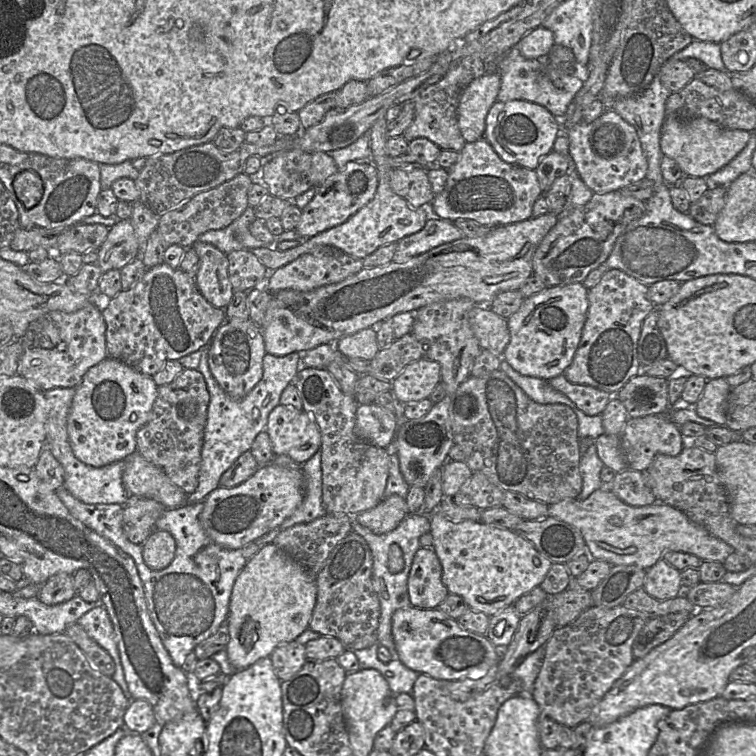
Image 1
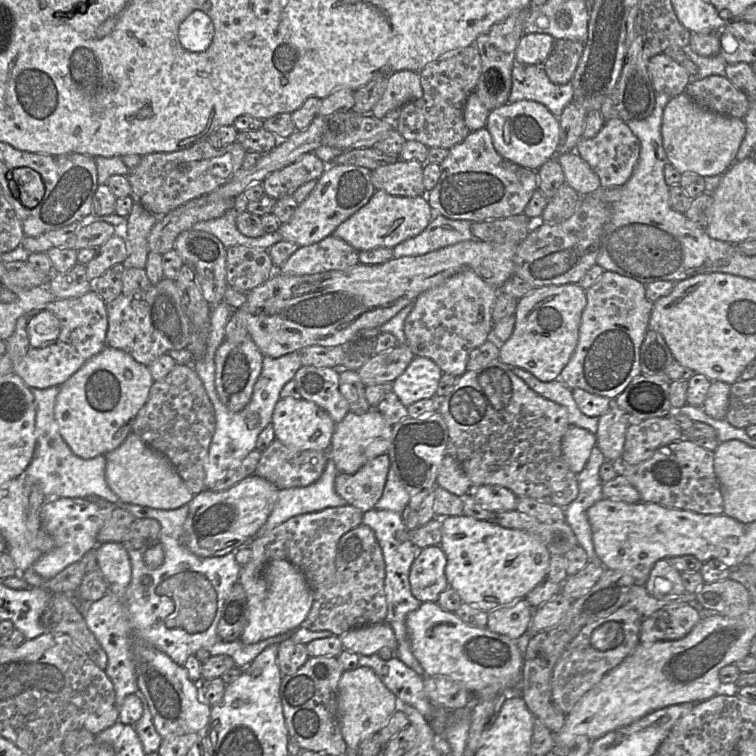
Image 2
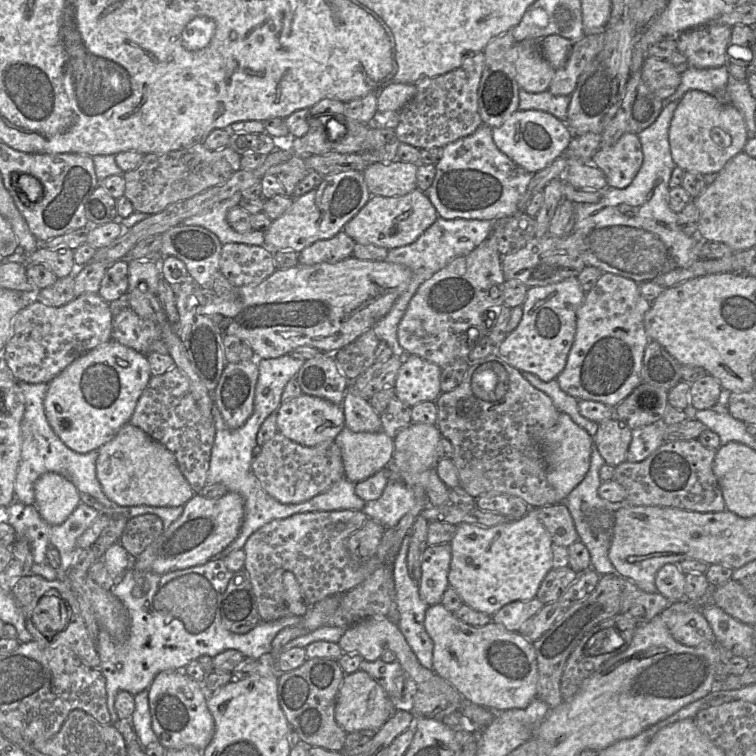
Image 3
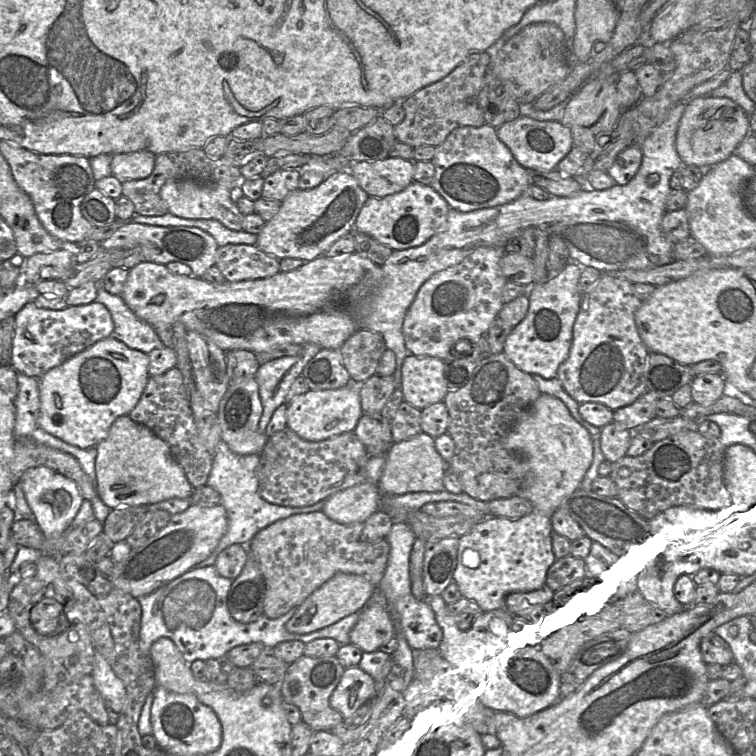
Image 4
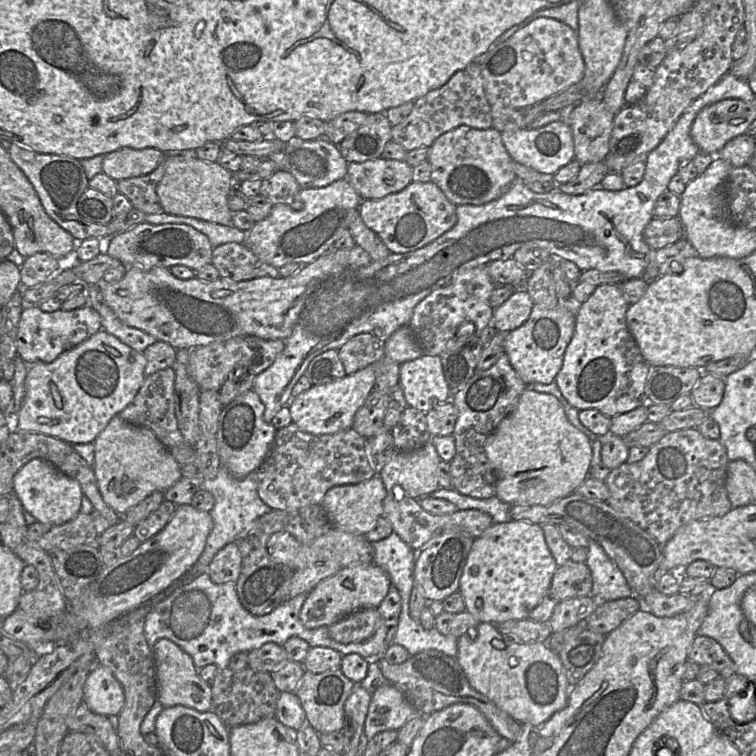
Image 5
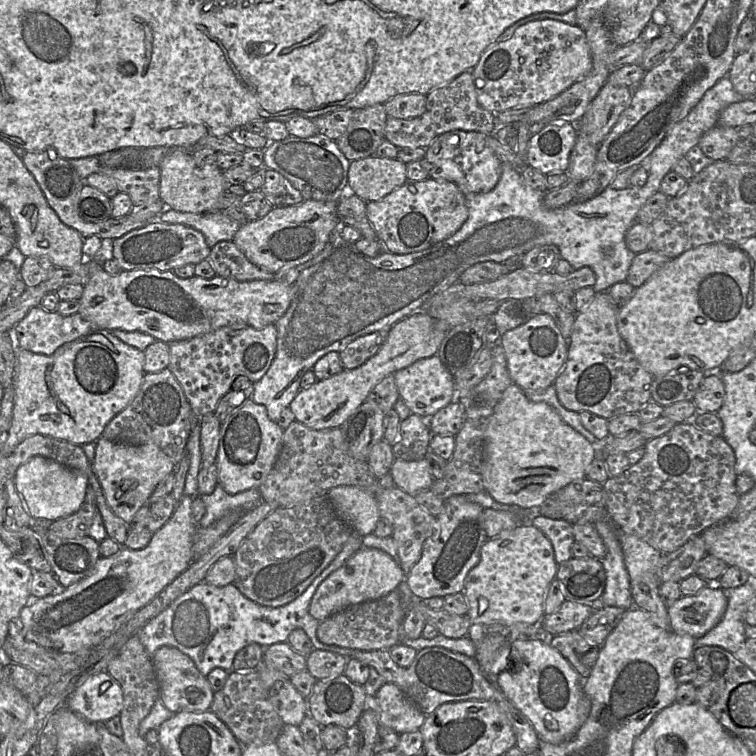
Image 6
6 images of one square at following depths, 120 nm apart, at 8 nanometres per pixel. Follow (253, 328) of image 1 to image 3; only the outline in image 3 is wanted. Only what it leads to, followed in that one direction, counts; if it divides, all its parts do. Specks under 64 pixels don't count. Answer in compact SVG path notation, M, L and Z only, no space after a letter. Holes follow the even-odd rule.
M257 359L225 365L213 401L230 429L243 426L253 413L258 376Z

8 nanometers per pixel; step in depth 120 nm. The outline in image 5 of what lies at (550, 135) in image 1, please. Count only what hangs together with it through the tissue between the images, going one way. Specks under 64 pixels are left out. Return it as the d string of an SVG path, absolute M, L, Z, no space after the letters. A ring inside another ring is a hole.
M564 120L554 121L536 129L525 127L513 132L501 132L501 138L509 156L515 162L543 174L554 175L561 167L575 159L572 131Z

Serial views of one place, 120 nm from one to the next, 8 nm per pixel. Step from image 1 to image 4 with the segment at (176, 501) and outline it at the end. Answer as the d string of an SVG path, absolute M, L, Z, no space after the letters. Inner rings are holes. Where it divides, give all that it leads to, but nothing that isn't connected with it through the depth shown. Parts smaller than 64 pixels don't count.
M128 415L119 416L111 425L107 437L95 448L96 489L98 496L110 509L148 505L171 498L190 498L193 493L194 488L174 459L169 446L149 428L132 421Z

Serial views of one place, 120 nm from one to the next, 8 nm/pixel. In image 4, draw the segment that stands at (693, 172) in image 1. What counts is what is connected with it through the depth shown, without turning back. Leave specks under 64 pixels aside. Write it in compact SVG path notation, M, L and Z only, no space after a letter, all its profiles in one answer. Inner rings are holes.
M711 95L692 99L685 107L676 133L676 150L683 165L713 166L732 155L750 132L750 115L736 102Z

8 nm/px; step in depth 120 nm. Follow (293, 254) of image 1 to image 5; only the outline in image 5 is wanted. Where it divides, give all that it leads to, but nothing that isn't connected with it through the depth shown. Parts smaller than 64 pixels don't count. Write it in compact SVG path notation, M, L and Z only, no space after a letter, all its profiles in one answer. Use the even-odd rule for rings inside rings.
M432 181L411 182L397 193L377 200L362 200L359 215L364 224L375 232L388 250L404 254L433 242L457 222L456 205Z

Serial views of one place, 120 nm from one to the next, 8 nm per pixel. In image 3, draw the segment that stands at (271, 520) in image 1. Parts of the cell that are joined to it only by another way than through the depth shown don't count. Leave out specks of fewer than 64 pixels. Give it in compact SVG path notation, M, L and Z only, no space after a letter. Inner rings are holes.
M228 491L220 498L208 499L194 494L184 505L182 515L137 557L131 566L156 574L202 565L226 548L238 536L244 521L244 500L240 494Z

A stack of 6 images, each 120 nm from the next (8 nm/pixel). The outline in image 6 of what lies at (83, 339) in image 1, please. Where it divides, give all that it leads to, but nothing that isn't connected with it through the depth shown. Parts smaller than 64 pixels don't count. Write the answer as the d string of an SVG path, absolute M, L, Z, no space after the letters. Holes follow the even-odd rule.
M37 306L14 326L12 334L17 349L49 356L62 345L86 336L93 329L93 325L79 313L62 316Z

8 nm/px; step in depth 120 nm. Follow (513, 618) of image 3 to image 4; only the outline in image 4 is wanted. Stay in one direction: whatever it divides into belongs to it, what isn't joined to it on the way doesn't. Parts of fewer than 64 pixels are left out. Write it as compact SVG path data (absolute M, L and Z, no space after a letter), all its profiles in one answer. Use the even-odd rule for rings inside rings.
M544 585L544 594L513 594L507 598L506 612L512 617L527 618L552 610L553 595Z

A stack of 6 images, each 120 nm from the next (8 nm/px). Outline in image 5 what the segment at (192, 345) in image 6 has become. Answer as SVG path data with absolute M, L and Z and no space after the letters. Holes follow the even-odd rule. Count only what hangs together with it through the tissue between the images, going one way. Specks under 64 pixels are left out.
M238 336L223 342L189 349L190 375L197 383L199 390L219 391L227 375L236 367L245 367L249 373L258 375L275 361L284 350L284 340L265 340L256 336Z

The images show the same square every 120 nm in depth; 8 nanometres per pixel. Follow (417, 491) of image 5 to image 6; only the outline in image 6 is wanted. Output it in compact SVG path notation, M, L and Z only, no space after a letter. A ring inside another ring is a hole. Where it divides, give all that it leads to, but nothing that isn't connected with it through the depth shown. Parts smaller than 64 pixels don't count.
M426 458L417 461L395 459L389 474L396 487L413 497L429 490L434 482L431 466Z

